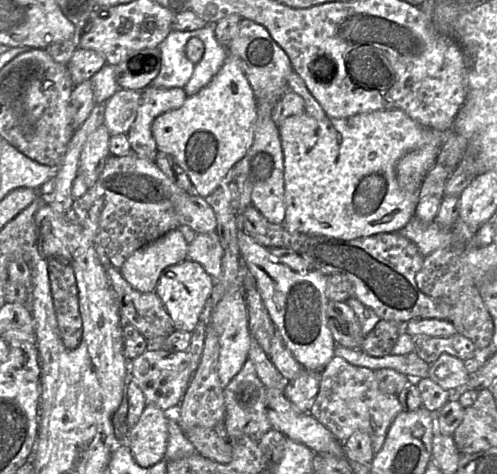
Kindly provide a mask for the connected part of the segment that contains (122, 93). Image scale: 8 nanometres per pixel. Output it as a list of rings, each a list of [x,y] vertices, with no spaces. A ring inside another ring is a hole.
[[[119,88],[105,103],[103,124],[111,135],[128,133],[136,119],[141,91]]]

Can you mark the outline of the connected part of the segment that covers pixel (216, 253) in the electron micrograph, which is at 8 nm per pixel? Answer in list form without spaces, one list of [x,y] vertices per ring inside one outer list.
[[[216,232],[197,233],[188,243],[187,259],[198,262],[217,280],[222,272],[223,248]]]

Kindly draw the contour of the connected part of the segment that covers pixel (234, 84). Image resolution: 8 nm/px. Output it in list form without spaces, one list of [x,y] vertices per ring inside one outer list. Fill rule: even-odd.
[[[228,54],[219,72],[205,87],[187,96],[179,108],[156,117],[151,129],[158,151],[173,155],[191,179],[193,191],[206,198],[228,179],[233,165],[252,146],[256,118],[253,88],[236,59]]]

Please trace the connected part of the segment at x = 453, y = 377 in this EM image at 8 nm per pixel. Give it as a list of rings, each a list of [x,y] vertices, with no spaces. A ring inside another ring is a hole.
[[[443,353],[429,364],[428,378],[443,389],[453,391],[467,382],[469,373],[463,360]]]

